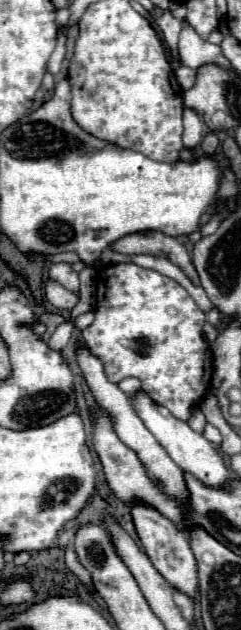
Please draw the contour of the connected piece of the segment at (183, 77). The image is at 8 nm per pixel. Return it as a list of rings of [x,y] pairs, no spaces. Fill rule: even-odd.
[[[176,69],[175,76],[182,91],[191,89],[195,83],[195,71],[192,69]]]

